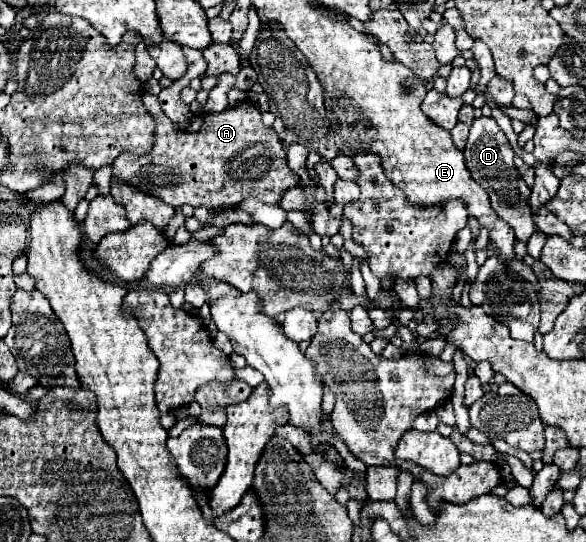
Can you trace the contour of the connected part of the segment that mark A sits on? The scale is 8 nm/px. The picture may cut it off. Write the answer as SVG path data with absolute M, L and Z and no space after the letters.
M143 95L145 107L153 113L157 123L157 137L155 147L151 153L143 157L135 155L121 155L113 161L113 175L121 177L129 185L135 185L137 189L151 193L159 197L161 201L177 207L177 205L193 205L193 207L207 207L207 209L219 209L219 207L233 207L239 205L247 197L255 197L263 203L277 205L283 197L283 193L291 187L299 185L299 177L287 167L287 155L285 147L279 141L277 133L261 123L261 113L251 103L229 107L221 113L201 113L203 117L197 117L191 121L191 125L179 129L163 113L159 99L155 95Z

